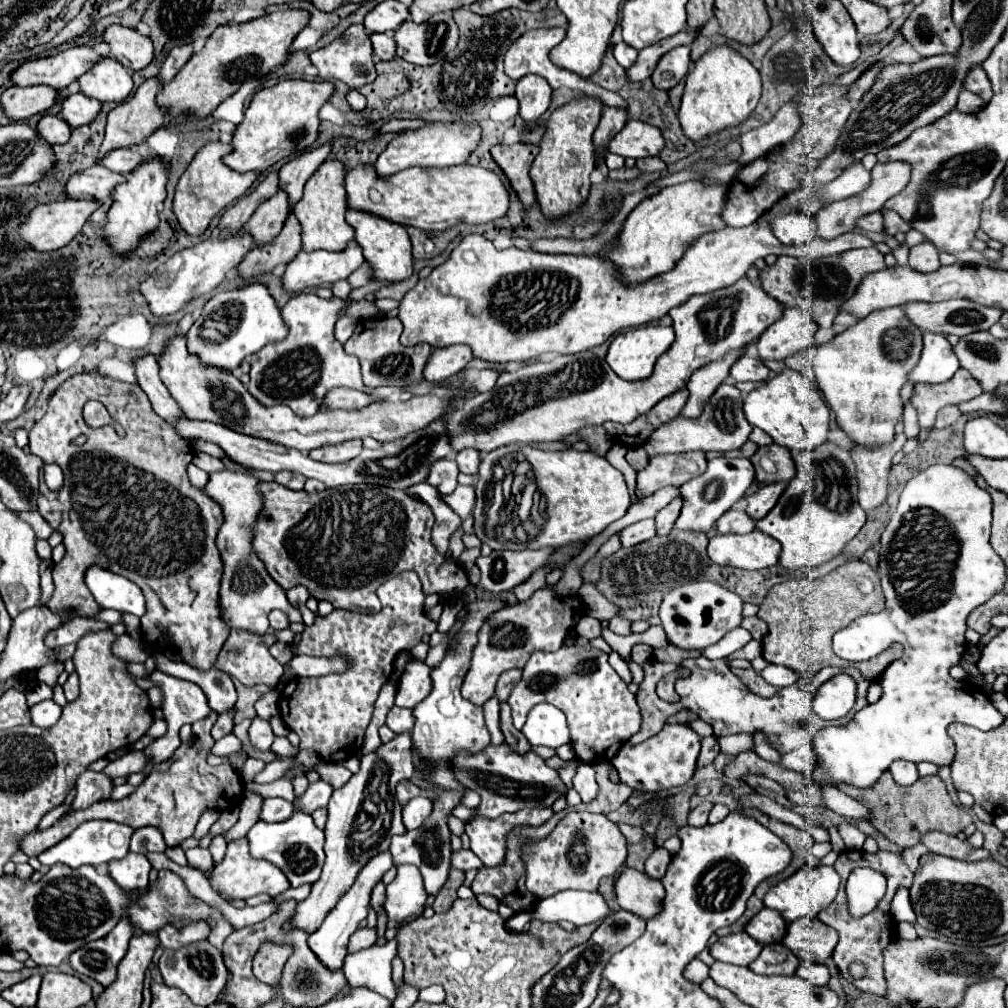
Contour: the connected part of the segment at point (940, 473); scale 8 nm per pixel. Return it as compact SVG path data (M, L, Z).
M931 465L929 469L917 473L903 489L901 497L899 497L899 503L897 503L897 509L895 513L891 515L891 521L887 523L883 535L881 535L881 541L879 541L879 577L881 577L881 587L883 587L883 593L885 593L885 599L887 599L887 605L881 613L877 615L865 615L865 617L859 617L855 621L851 621L847 627L843 627L841 631L835 633L833 637L833 651L841 657L841 659L847 659L847 661L867 661L871 659L873 655L879 655L881 651L885 651L889 645L893 643L901 643L903 645L903 657L893 661L885 671L883 671L883 677L879 679L879 685L883 687L883 695L877 703L873 705L867 705L863 707L861 711L855 713L855 717L843 725L843 727L825 727L817 733L817 739L815 739L815 745L817 745L817 753L821 757L821 767L815 769L815 779L817 781L829 781L829 783L835 783L835 781L845 781L849 785L855 785L855 787L871 787L883 771L889 769L889 765L897 759L905 759L905 761L911 761L911 763L921 763L921 761L931 761L935 765L951 765L953 759L955 759L955 743L953 739L949 737L947 733L947 727L951 723L965 723L965 725L971 725L979 731L991 731L991 729L997 729L1005 717L993 707L991 699L987 697L987 693L975 685L975 683L969 683L969 681L955 681L951 675L949 675L949 669L953 665L959 665L961 661L961 655L965 653L967 649L967 641L965 641L965 619L967 615L983 605L989 597L993 597L997 591L1003 589L1005 585L1005 565L1001 561L1001 557L993 551L991 543L989 543L989 535L991 535L991 497L985 489L981 489L965 471L953 467L953 465Z

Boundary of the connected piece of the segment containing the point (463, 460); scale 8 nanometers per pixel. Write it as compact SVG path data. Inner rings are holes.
M463 449L463 453L457 453L453 459L457 461L461 473L477 475L477 471L479 471L479 453L475 453L473 449Z

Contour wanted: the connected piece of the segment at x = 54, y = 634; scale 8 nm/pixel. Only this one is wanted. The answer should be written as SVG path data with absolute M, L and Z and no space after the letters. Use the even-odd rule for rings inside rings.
M77 619L77 621L69 621L65 625L61 625L59 629L51 631L51 641L45 641L45 645L49 649L61 647L61 645L69 645L69 643L77 643L79 637L83 637L85 633L95 633L101 629L111 629L109 623L103 621L95 621L95 619Z

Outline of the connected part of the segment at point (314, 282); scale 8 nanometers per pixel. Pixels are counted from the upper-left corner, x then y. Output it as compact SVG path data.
M355 241L343 253L331 251L299 251L283 273L283 289L291 295L303 293L311 287L333 285L339 279L349 277L357 267L363 265L363 253Z

